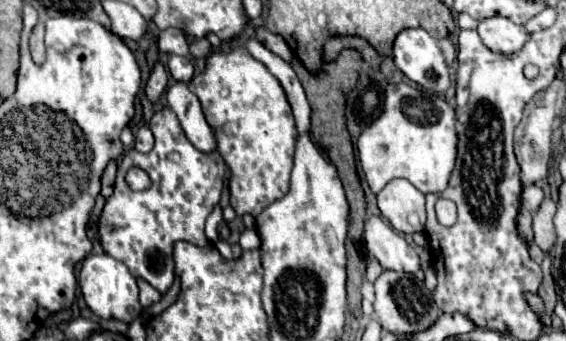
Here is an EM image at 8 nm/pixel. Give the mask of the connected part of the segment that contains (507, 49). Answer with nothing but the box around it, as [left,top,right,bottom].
[478,17,528,55]

